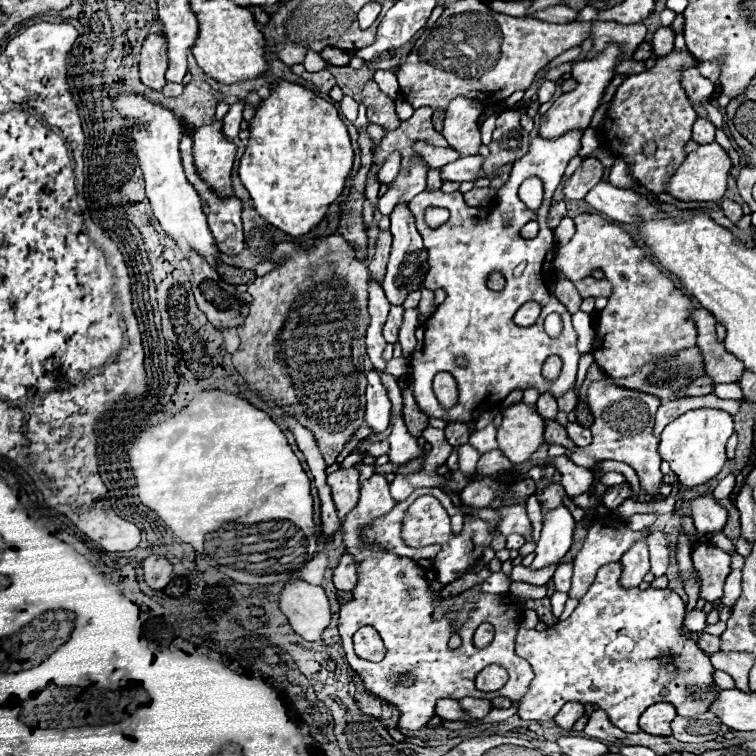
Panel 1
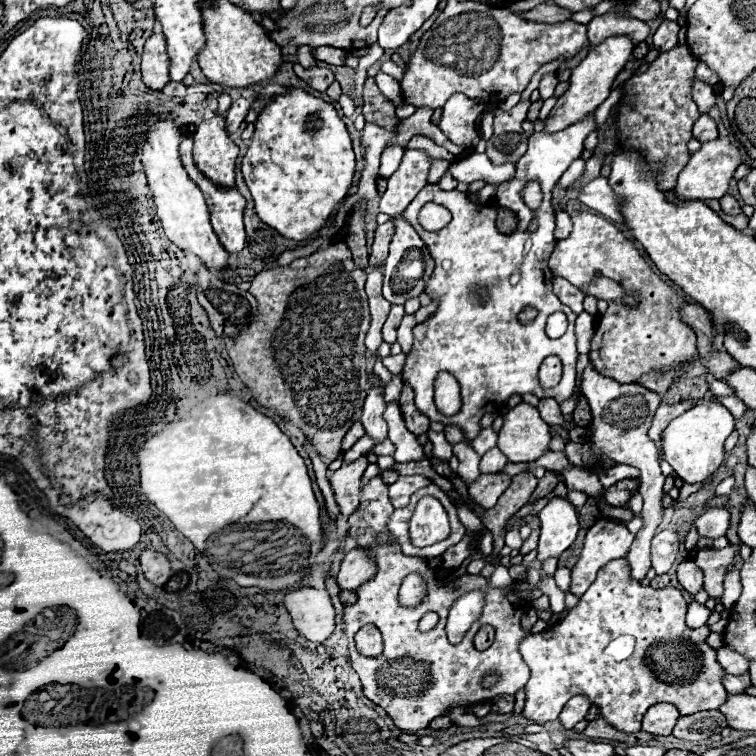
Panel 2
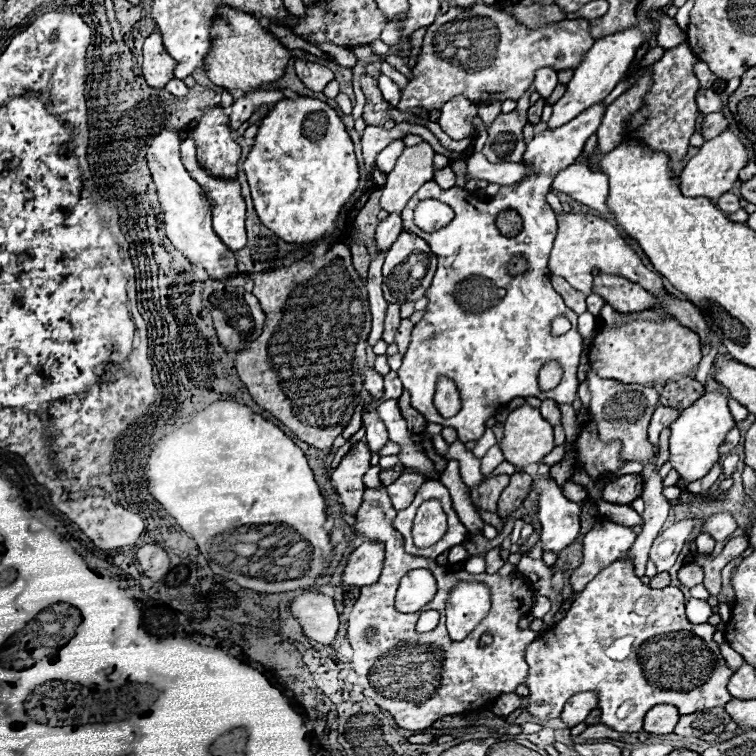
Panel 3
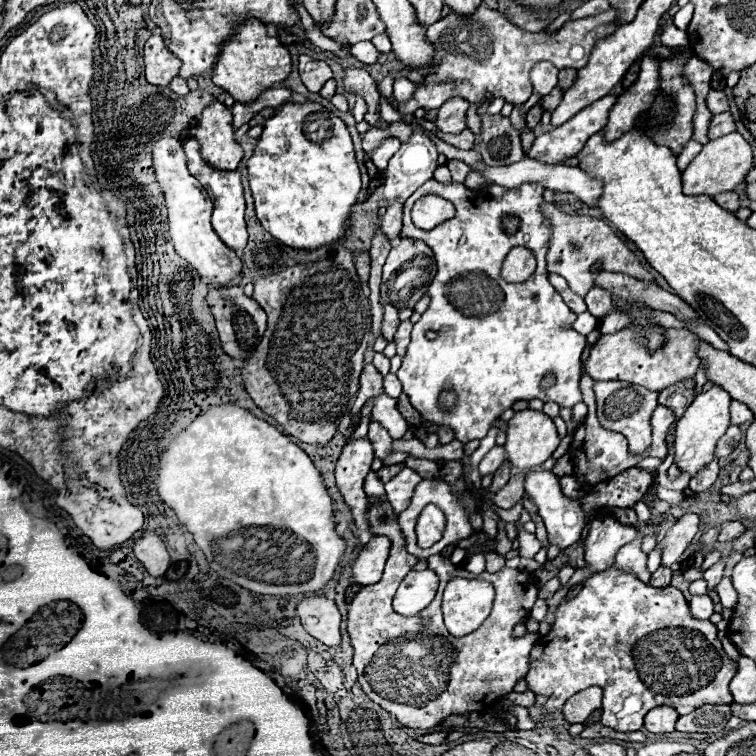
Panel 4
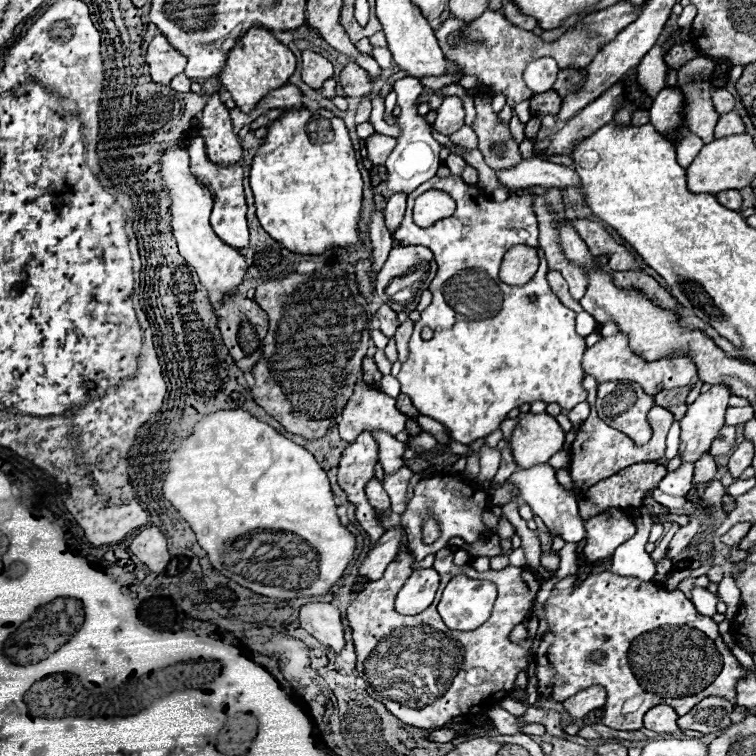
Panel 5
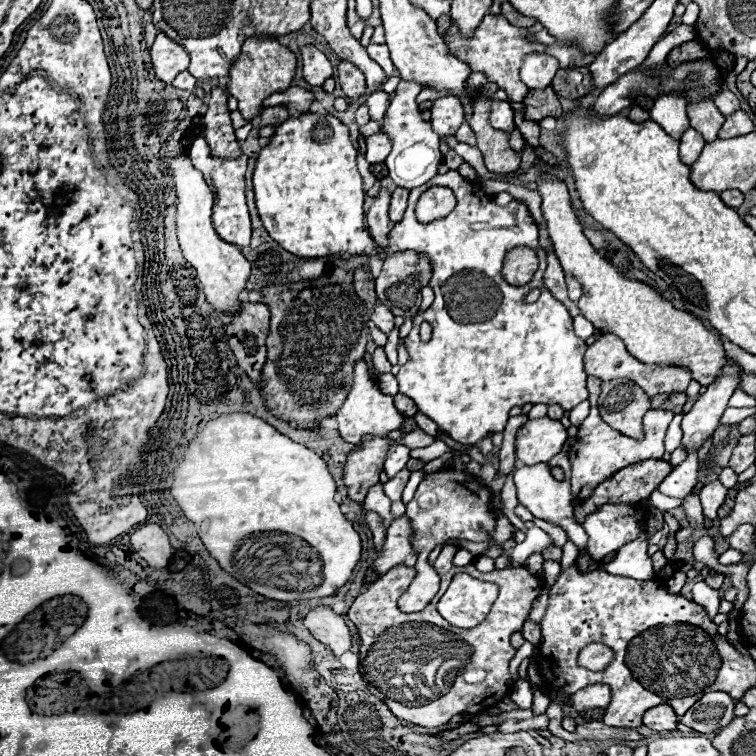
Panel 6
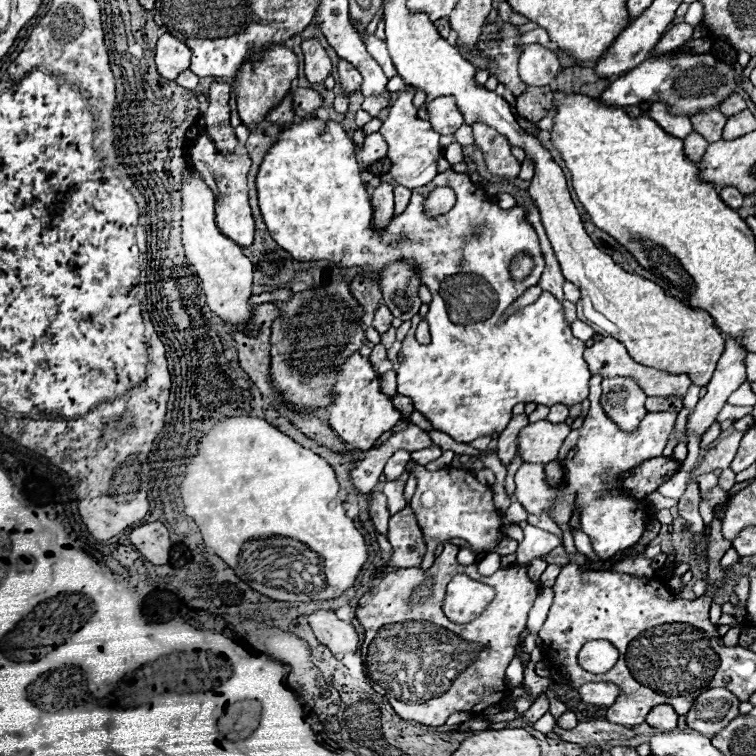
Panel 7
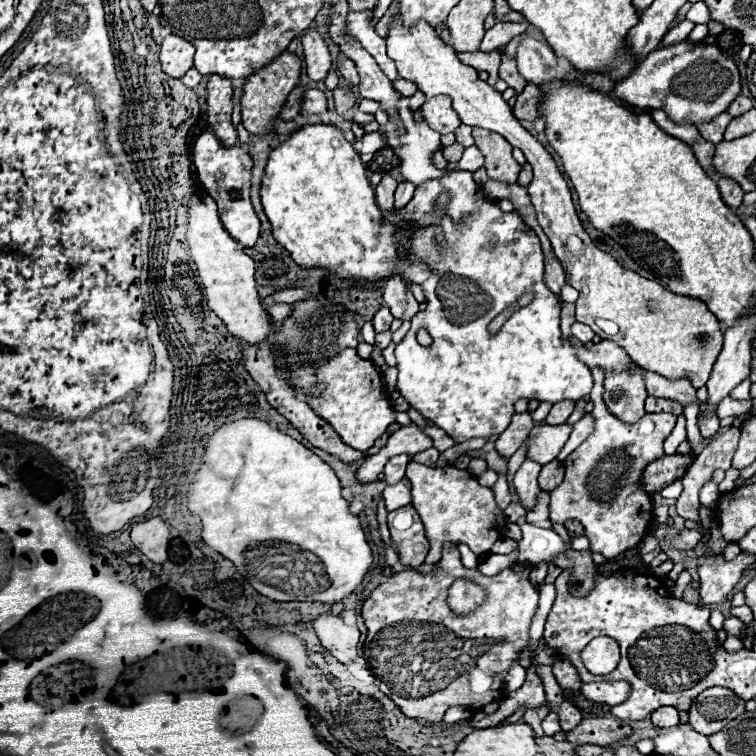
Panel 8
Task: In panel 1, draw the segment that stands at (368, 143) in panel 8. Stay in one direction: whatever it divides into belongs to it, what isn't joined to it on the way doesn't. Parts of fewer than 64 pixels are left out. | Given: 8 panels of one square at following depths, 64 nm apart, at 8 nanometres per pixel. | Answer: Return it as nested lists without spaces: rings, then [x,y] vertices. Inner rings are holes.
[[[394,152],[386,158],[382,170],[378,172],[378,180],[380,184],[390,184],[396,176],[398,176],[398,170],[400,170],[400,156]]]

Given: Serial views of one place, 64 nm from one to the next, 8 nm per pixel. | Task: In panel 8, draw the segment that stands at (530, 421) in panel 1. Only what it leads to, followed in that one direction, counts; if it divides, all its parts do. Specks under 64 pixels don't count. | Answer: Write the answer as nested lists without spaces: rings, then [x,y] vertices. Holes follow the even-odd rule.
[[[536,424],[526,438],[526,446],[528,446],[526,456],[538,464],[548,464],[556,460],[570,432],[572,432],[570,424],[558,424],[558,426]]]

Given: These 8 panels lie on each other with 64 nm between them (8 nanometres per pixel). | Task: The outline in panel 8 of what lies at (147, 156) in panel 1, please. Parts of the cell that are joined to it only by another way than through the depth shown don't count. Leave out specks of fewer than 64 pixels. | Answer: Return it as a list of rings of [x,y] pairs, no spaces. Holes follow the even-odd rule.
[[[194,190],[190,196],[186,242],[190,258],[194,260],[206,288],[208,306],[216,312],[218,318],[224,320],[230,334],[250,344],[262,342],[264,338],[272,340],[274,326],[268,322],[268,316],[264,314],[264,306],[258,302],[258,292],[254,286],[254,260],[238,248],[238,242],[234,238],[226,234],[218,218],[216,202],[206,192],[198,194]]]

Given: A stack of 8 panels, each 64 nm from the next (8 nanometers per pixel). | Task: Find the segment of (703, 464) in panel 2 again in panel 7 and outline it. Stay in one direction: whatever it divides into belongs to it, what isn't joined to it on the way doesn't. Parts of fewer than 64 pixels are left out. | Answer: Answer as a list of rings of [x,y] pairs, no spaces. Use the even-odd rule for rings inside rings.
[[[726,340],[726,350],[718,362],[718,368],[712,376],[712,380],[706,384],[706,396],[702,396],[694,408],[694,412],[686,420],[686,440],[692,434],[698,434],[700,438],[704,432],[716,422],[720,410],[724,408],[728,396],[746,382],[746,366],[744,366],[746,350],[734,340]]]

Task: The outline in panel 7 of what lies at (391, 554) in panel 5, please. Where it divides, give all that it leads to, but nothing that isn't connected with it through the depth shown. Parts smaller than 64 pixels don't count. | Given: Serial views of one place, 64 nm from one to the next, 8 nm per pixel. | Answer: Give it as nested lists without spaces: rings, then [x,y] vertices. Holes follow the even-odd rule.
[[[408,506],[390,518],[388,542],[392,546],[392,556],[386,562],[386,566],[396,566],[396,568],[420,566],[424,556],[424,540],[416,524],[416,518]]]

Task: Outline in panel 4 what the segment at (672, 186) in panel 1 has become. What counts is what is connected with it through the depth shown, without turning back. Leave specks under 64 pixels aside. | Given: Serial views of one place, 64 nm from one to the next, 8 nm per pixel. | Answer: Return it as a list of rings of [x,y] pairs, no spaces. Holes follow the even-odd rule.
[[[730,132],[726,136],[708,140],[704,144],[702,152],[682,172],[682,186],[684,186],[684,192],[688,196],[698,196],[698,194],[716,196],[720,192],[730,192],[738,184],[742,184],[744,176],[746,176],[746,172],[750,168],[752,168],[752,150],[750,150],[750,144],[738,132]]]

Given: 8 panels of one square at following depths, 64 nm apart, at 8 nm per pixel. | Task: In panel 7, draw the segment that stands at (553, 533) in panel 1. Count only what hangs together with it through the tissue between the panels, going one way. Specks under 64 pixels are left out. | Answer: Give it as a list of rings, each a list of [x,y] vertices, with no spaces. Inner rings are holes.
[[[522,464],[520,470],[516,472],[516,498],[518,502],[530,512],[530,514],[542,514],[542,512],[549,512],[552,515],[556,498],[560,488],[558,486],[550,486],[544,474],[544,466],[542,464]],[[570,528],[570,532],[572,532],[572,536],[574,536],[574,542],[576,542],[578,552],[586,554],[588,558],[592,558],[594,552],[592,552],[592,546],[590,546],[590,538],[588,538],[582,530],[574,530],[574,528]]]

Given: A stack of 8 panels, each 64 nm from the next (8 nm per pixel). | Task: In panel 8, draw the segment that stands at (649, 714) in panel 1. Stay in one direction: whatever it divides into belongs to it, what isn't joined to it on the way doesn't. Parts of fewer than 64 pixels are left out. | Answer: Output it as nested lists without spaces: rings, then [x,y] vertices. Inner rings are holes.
[[[662,706],[658,710],[654,710],[650,714],[650,720],[654,726],[658,728],[670,728],[670,726],[678,726],[678,710],[674,710],[672,706]]]

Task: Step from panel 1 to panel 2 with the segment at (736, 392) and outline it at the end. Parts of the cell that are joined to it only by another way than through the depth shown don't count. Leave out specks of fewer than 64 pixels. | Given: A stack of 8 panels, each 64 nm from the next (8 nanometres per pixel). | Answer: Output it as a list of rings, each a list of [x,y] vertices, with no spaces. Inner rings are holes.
[[[712,380],[710,382],[710,392],[714,396],[734,396],[734,388],[728,382],[722,382],[722,380]]]

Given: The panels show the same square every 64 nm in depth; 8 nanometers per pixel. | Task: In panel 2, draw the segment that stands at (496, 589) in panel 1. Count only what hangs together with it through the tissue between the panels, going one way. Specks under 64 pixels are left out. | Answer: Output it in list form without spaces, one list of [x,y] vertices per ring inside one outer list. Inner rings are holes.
[[[503,565],[496,567],[494,574],[492,574],[490,580],[488,580],[490,588],[504,588],[512,583],[513,580],[509,575],[509,569]]]

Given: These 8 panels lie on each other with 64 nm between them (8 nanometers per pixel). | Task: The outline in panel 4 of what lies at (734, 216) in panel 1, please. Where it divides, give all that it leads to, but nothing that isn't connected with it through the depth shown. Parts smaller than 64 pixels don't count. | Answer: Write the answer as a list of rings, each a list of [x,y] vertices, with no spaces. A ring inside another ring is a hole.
[[[722,192],[714,198],[724,210],[730,210],[730,212],[736,212],[740,208],[740,200],[738,200],[738,194],[736,192]]]

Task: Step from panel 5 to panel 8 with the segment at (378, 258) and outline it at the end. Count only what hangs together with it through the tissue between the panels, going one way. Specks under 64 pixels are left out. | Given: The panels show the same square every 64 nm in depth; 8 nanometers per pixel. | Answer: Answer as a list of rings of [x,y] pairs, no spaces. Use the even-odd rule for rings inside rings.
[[[384,174],[382,176],[382,182],[376,186],[376,202],[378,202],[378,208],[382,212],[392,212],[394,210],[394,190],[396,190],[398,182],[390,176],[390,174]]]

